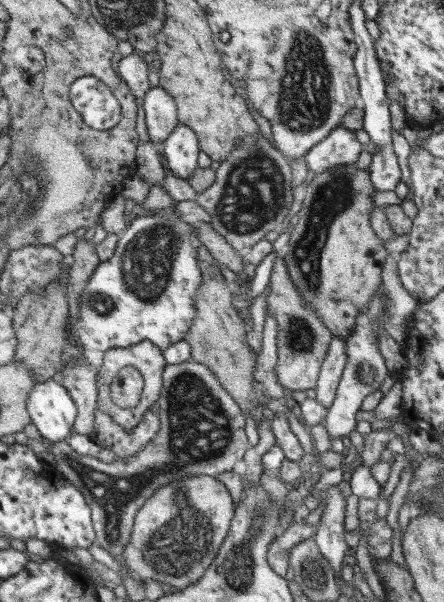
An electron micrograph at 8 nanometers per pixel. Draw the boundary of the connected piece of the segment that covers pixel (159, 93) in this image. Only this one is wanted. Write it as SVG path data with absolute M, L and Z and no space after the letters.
M159 85L148 91L142 107L147 117L147 133L150 140L158 145L164 145L180 122L174 97Z

